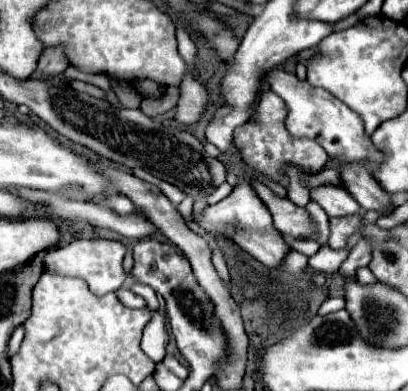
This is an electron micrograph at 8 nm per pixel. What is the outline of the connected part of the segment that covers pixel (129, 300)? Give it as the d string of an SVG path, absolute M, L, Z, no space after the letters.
M126 287L118 289L116 293L118 293L120 301L122 301L126 307L136 307L136 309L142 309L142 307L146 307L146 301L144 301L140 295L136 295L136 293L132 293L130 289L126 289Z

